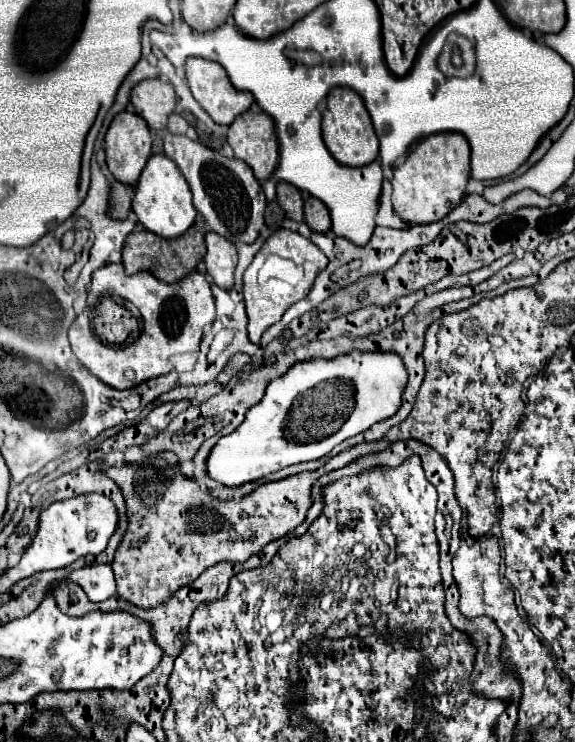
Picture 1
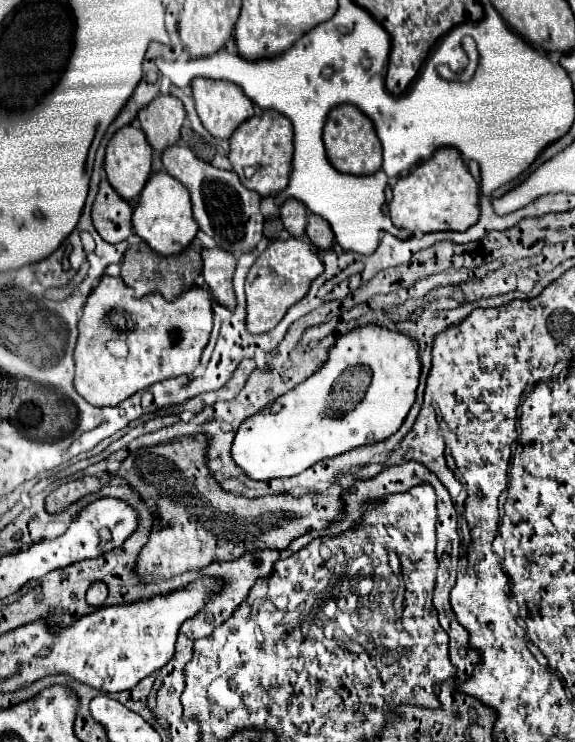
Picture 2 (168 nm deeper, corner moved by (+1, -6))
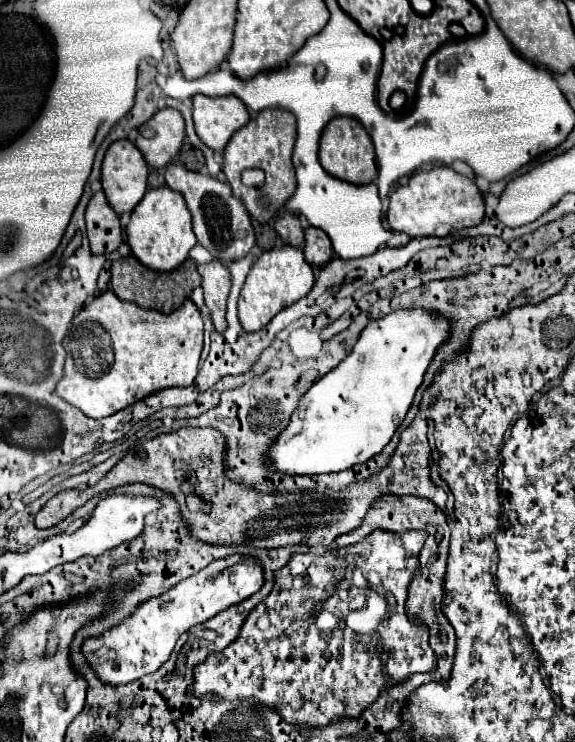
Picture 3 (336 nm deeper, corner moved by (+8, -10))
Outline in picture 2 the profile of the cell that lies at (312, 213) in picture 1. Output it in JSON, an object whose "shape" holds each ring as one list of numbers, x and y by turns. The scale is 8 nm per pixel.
{"shape":[[309,215,307,237,317,249,331,249,335,245,335,237,329,223,319,215]]}

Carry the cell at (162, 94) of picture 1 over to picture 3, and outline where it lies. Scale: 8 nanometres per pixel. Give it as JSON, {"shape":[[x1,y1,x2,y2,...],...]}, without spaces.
{"shape":[[158,109,144,125,138,127,136,147,150,167,164,167,174,161,184,139,184,119,178,109]]}

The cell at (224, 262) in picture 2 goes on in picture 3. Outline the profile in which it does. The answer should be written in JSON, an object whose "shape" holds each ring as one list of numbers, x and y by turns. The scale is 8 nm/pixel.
{"shape":[[212,259,206,265,198,265,202,275,202,289,204,301,212,315,212,323,216,331,226,329,226,299,230,291,230,271,218,259]]}

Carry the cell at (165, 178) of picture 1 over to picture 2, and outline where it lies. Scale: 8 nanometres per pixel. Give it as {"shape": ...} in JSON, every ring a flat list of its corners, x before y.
{"shape":[[153,173,133,211,133,231,159,255,177,255,197,235,199,227,191,213,189,191,167,173]]}

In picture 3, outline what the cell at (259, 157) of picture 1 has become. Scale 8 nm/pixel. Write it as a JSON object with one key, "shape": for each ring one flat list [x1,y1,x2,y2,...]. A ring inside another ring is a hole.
{"shape":[[264,109,254,119,250,119,248,125,238,129,226,149,224,149,224,163,222,171,226,175,226,181,232,187,232,193,240,197,250,213,252,219,260,223,268,223,286,203,286,199,292,195,296,187,294,167,292,167,292,147,296,139,296,119,292,113,284,109],[248,167,260,167,266,173,266,183,260,189,244,187,240,183,240,173]]}

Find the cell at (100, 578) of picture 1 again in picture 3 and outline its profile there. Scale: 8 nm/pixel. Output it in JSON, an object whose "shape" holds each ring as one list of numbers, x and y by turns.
{"shape":[[230,555,204,567,200,573,180,581,170,591,152,597,136,607,130,617,102,635,88,637,82,643,82,655,104,685,126,685,164,665,178,641,190,627,204,623,216,613,240,603,256,593,264,583,260,563,250,555]]}

